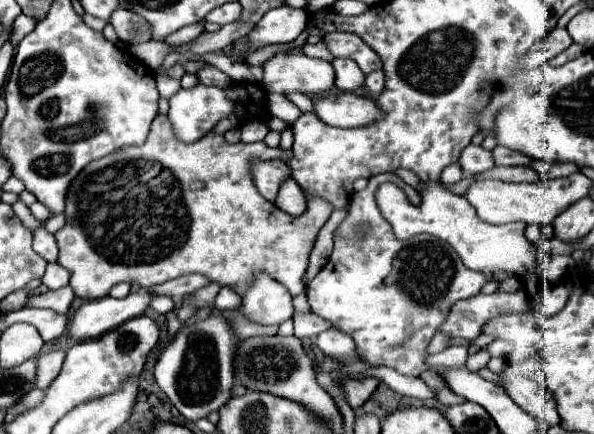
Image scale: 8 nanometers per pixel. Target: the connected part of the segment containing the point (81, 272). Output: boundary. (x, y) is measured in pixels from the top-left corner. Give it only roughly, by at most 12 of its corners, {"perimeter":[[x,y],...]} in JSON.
{"perimeter":[[264,141],[146,143],[72,181],[58,263],[82,299],[200,273],[292,297],[334,207],[262,199]]}

